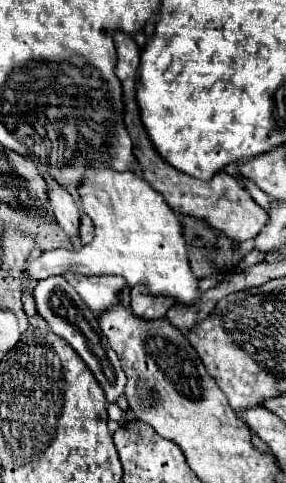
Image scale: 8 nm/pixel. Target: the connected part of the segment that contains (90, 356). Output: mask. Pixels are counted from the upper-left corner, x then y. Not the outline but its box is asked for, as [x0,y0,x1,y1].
[35,276,125,404]

